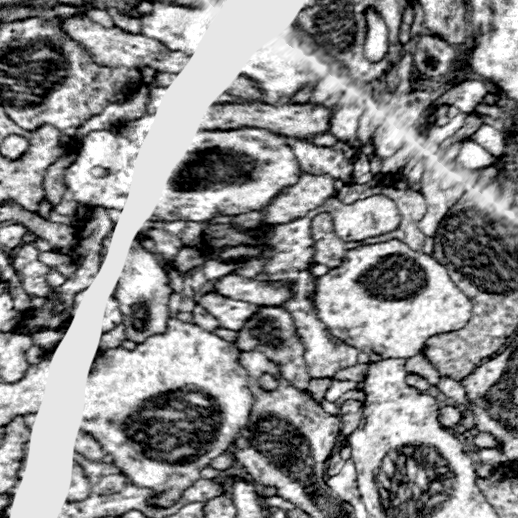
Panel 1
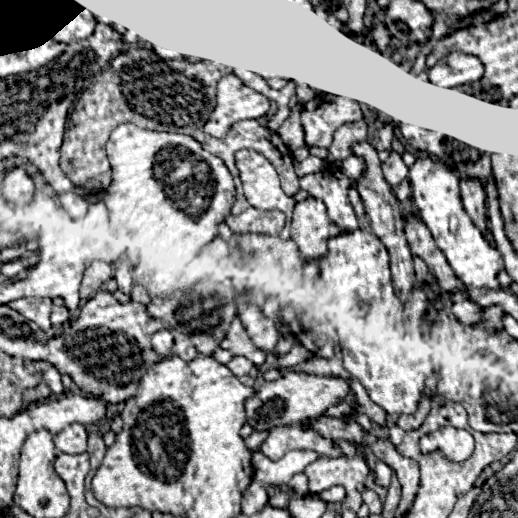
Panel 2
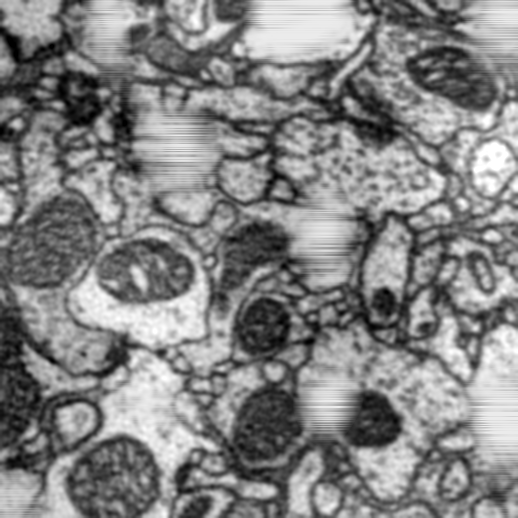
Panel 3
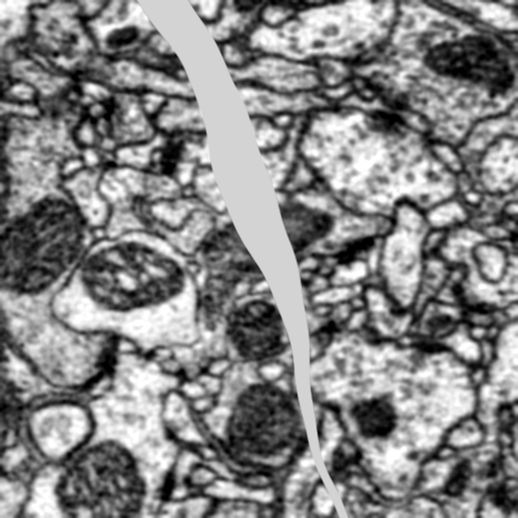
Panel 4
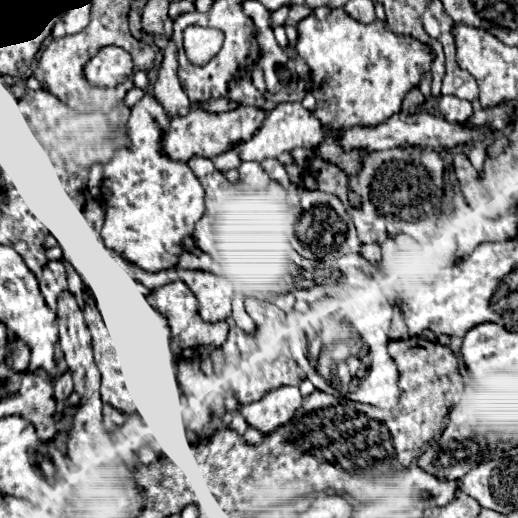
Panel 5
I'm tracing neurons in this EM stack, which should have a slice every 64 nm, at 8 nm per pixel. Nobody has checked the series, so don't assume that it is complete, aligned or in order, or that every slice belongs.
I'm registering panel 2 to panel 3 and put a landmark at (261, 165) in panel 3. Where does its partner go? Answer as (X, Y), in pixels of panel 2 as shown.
(331, 236)

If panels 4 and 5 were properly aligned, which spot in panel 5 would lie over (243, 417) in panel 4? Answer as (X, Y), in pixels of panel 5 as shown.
(411, 210)

